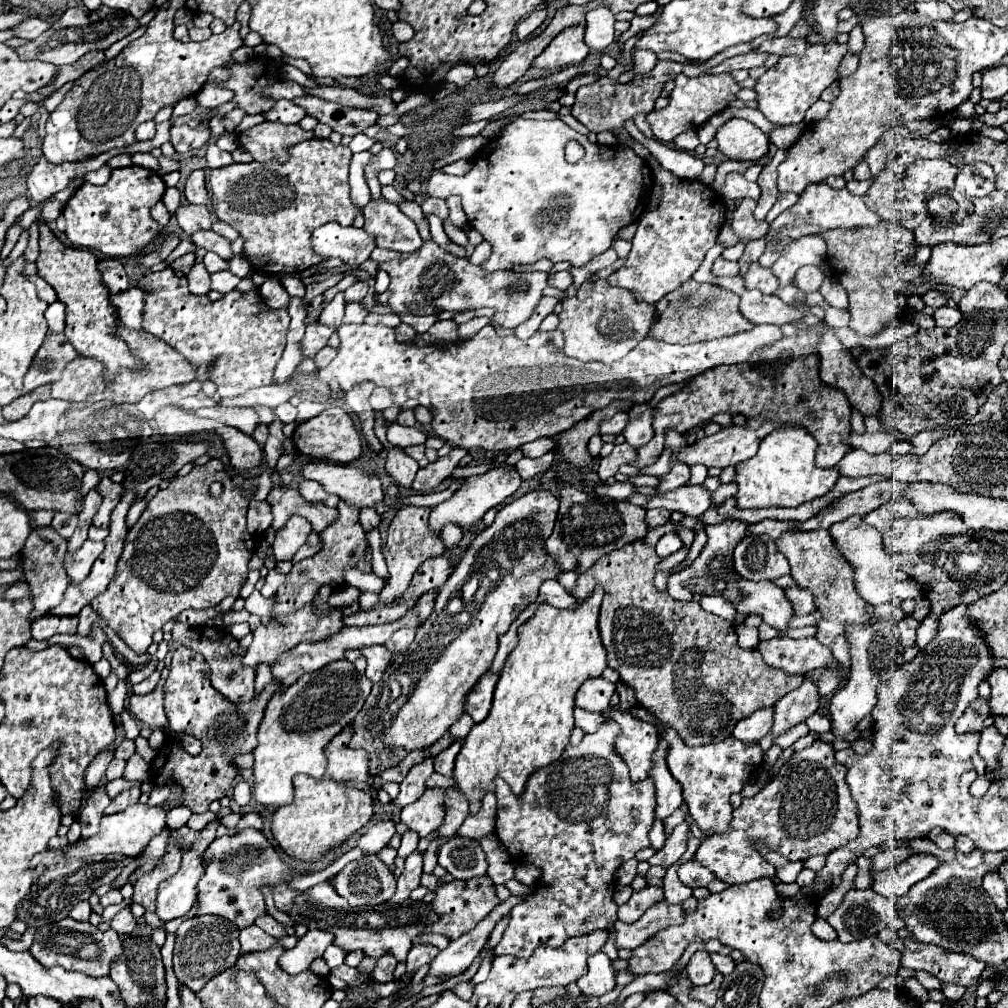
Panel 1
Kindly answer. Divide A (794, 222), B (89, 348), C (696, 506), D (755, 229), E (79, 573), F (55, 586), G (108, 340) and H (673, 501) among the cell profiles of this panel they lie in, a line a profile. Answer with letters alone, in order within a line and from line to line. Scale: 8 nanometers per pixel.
A
B G
C H
D
E
F

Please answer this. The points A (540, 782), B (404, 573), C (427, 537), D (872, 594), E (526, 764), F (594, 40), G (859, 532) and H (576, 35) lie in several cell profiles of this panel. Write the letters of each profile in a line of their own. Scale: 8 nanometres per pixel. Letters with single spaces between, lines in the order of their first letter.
A
B C
D G
E
F
H

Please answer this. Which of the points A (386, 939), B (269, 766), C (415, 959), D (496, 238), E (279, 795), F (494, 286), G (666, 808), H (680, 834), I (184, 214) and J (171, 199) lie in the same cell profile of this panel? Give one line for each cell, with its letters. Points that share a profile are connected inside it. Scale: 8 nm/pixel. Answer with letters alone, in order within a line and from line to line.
A
B E
C
D
F
G
H
I
J

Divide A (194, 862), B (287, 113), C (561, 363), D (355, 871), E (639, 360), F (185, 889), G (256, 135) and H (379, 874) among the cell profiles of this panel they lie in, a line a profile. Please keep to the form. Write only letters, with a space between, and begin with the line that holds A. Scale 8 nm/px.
A F
B
C E
D H
G

